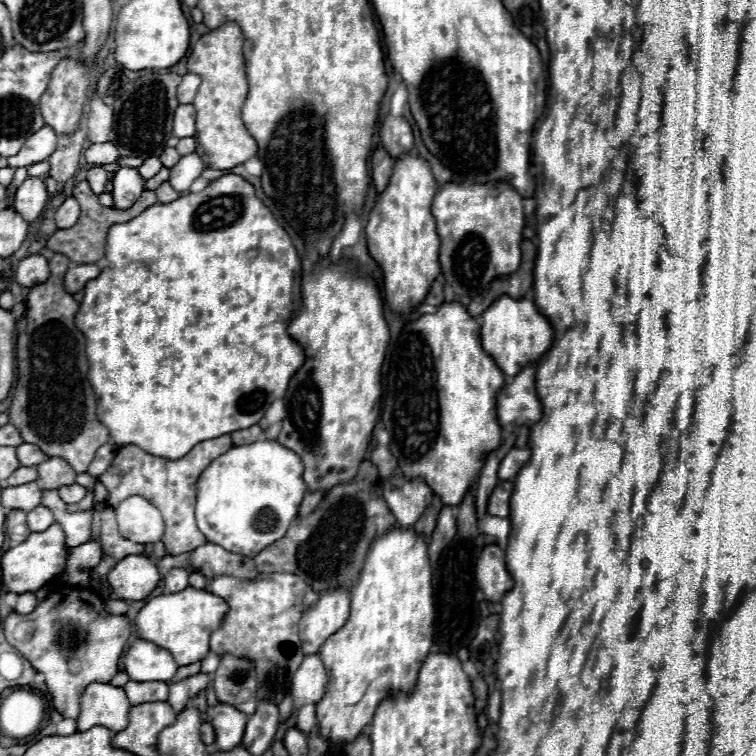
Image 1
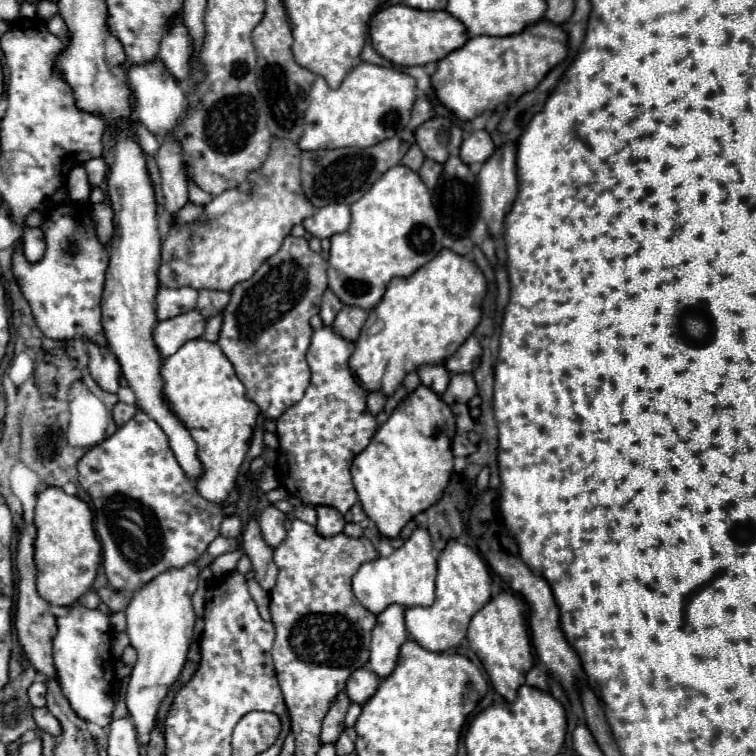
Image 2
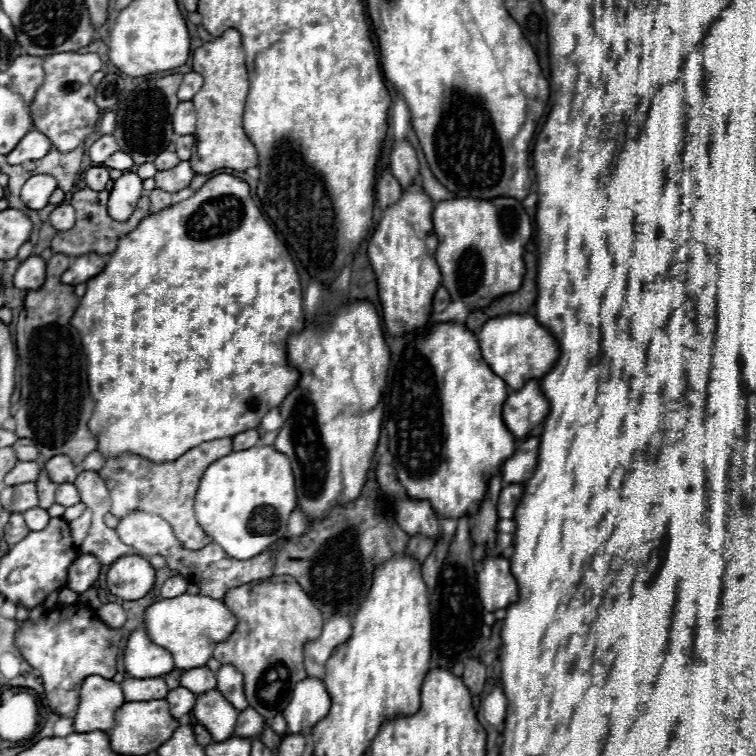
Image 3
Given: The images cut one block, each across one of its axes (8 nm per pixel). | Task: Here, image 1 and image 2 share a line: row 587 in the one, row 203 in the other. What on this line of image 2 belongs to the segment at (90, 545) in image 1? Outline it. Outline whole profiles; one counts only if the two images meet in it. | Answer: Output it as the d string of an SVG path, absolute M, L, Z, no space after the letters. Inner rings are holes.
M76 166L70 170L68 178L68 200L70 202L78 202L78 204L86 204L90 200L90 182L88 182L88 174L84 170L84 166Z

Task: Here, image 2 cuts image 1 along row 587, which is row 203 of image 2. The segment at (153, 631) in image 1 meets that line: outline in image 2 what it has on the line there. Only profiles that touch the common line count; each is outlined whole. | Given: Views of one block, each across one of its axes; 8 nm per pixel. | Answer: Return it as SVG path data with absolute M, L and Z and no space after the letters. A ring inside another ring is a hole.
M188 202L188 206L184 206L184 210L180 210L180 214L178 214L178 218L176 218L176 226L196 222L200 214L202 214L202 208L198 208L198 206L194 206L192 202Z

